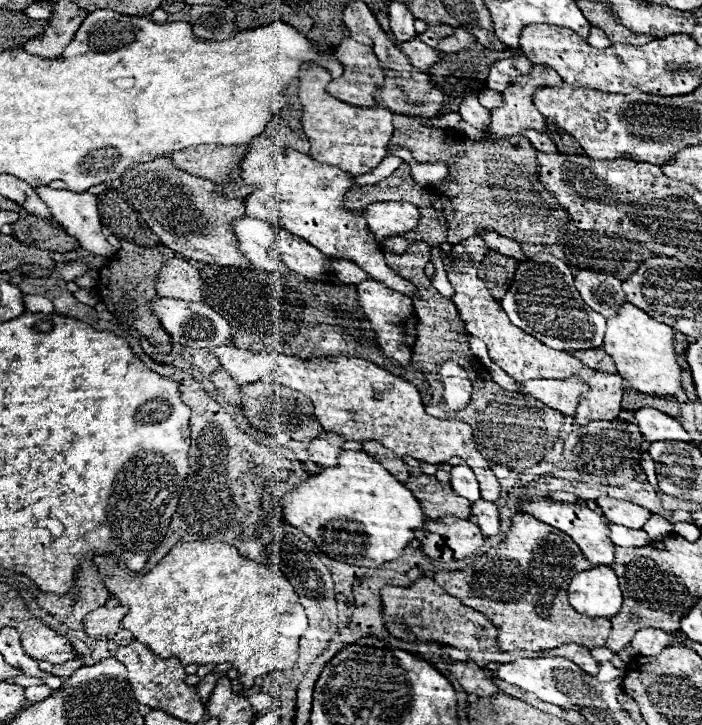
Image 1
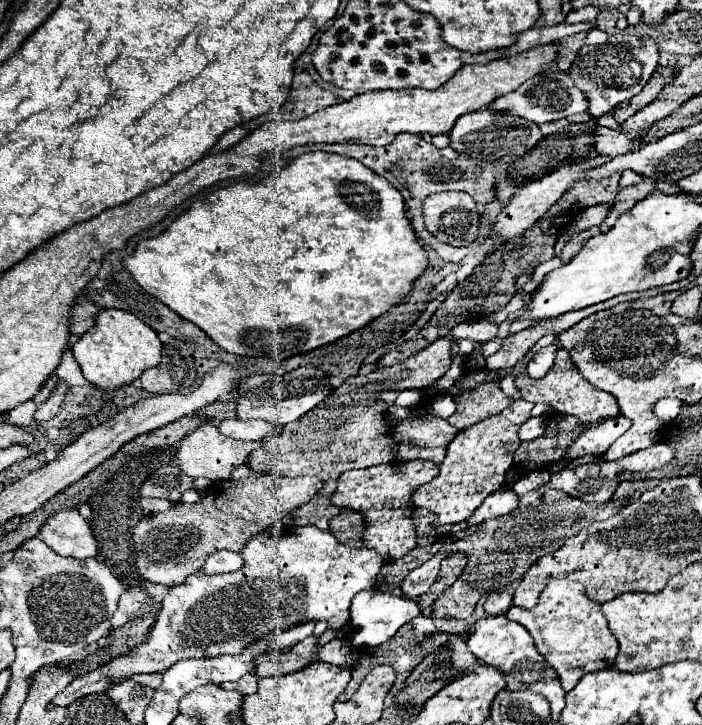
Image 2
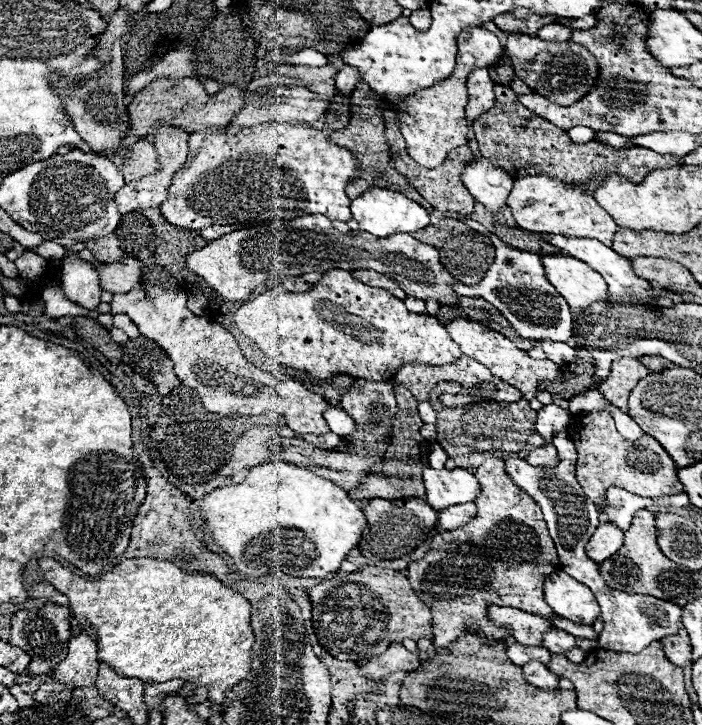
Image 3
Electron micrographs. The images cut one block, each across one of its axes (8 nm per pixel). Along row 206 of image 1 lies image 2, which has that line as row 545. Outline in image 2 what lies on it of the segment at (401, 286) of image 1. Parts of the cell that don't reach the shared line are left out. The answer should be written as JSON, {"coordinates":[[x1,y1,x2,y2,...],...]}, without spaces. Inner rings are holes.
{"coordinates":[[274,524,252,536,242,556,244,568,238,572,216,576,198,572,184,584,172,586,144,644,84,676,76,676,50,704,70,706,78,698,104,692,110,678,124,680,142,672,164,674,178,660,240,654,250,642,306,620,326,620,328,626,342,628,350,618,352,598,376,582,376,574,384,564,376,550,348,548,314,524]]}

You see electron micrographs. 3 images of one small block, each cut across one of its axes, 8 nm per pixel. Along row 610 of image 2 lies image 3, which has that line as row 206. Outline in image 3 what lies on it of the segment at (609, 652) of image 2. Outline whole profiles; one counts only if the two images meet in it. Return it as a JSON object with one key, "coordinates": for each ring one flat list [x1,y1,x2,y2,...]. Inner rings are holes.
{"coordinates":[[544,174,524,176,514,180,514,188,508,196,508,208,522,230,530,232,558,232,578,238,596,238,606,246,612,246,616,222,612,216,590,196,584,186,568,186,556,178]]}

